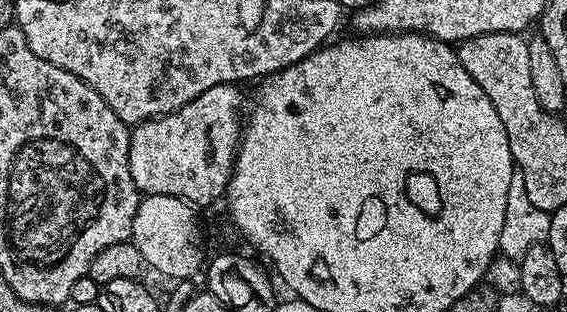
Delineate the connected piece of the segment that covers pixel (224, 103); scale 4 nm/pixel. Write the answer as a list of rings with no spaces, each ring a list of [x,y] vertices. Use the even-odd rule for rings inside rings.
[[[236,84],[206,88],[202,96],[190,100],[182,109],[164,114],[161,118],[148,118],[131,127],[130,176],[134,176],[134,184],[140,189],[141,195],[174,196],[191,204],[199,204],[219,194],[221,197],[227,191],[242,133],[240,90],[241,87]]]

